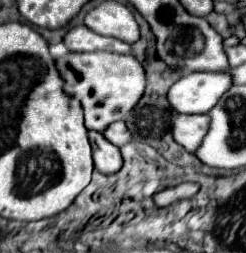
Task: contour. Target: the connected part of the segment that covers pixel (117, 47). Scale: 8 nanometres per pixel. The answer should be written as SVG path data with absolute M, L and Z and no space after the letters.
M87 27L71 29L65 35L63 43L71 53L91 53L91 51L113 51L113 53L119 53L119 55L129 55L131 53L131 45L127 45L119 39L97 35Z

